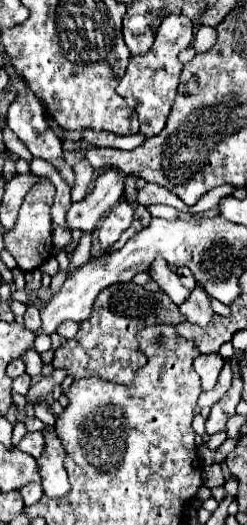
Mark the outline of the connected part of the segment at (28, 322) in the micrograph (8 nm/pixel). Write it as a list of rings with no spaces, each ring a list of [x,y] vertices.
[[[28,304],[26,306],[26,314],[24,314],[24,328],[32,332],[36,332],[41,327],[41,318],[36,304]]]

